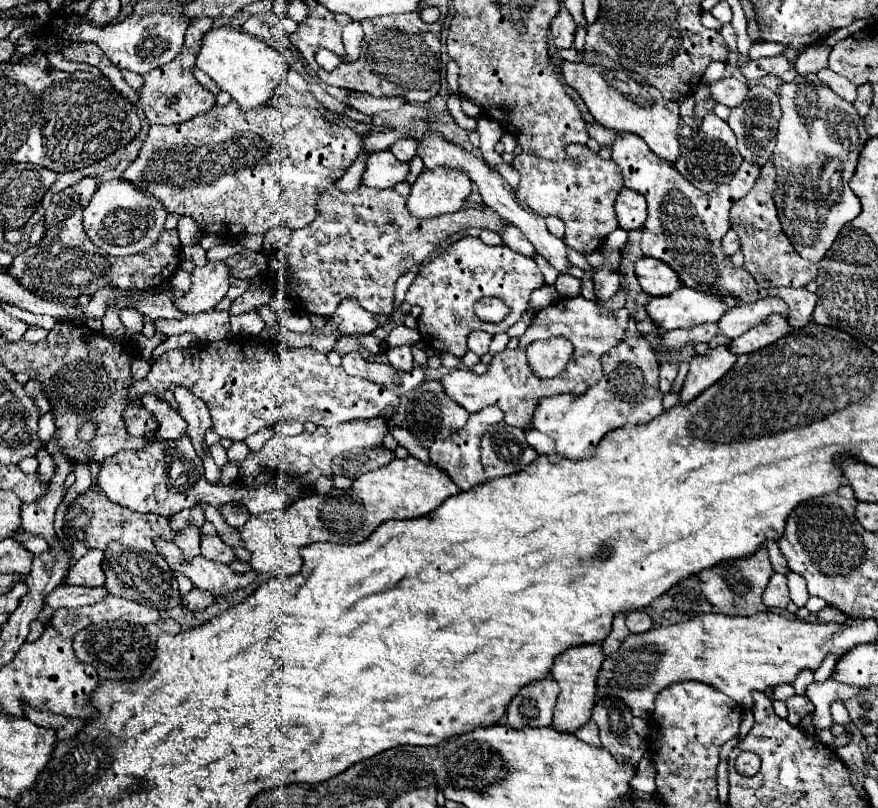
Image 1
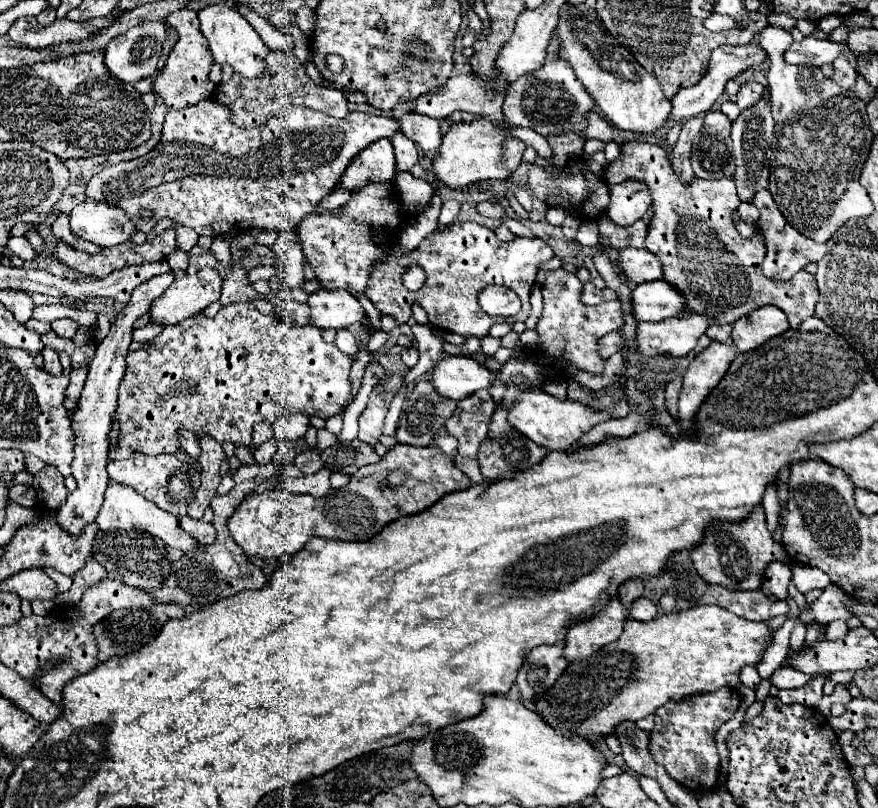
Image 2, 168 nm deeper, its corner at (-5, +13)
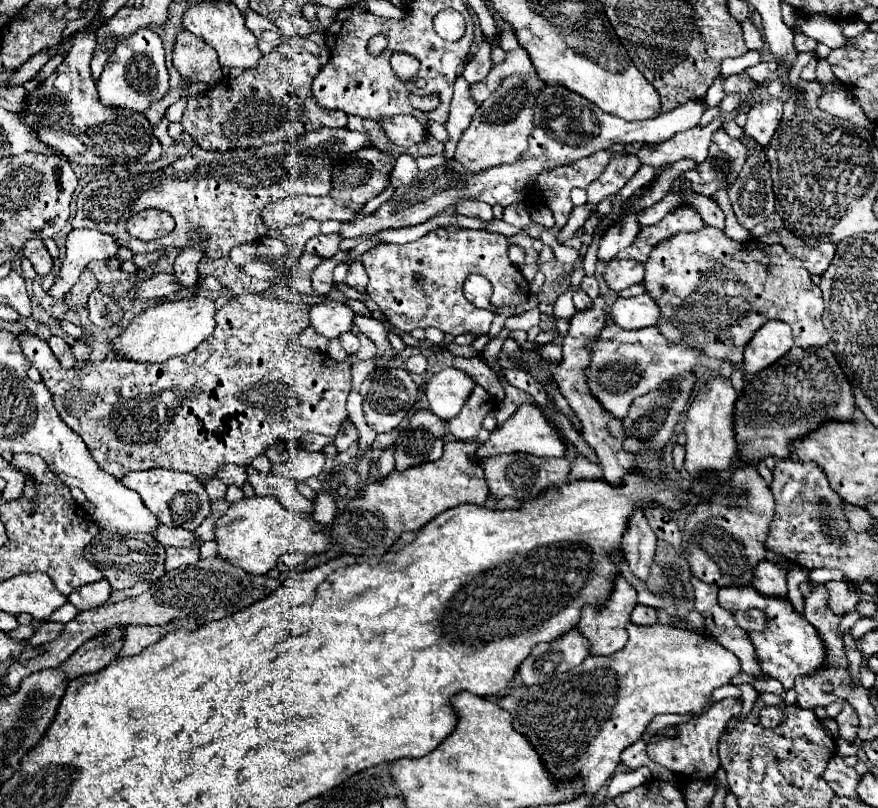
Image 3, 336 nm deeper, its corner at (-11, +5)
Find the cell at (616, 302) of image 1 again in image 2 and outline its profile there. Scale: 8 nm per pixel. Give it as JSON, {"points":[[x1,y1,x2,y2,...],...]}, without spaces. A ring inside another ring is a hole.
{"points":[[586,282,584,284,584,292,582,292,582,302,584,304,602,304,602,302,608,302,608,300,616,300,616,292,610,290,610,288,604,288,604,290,596,290,592,282]]}

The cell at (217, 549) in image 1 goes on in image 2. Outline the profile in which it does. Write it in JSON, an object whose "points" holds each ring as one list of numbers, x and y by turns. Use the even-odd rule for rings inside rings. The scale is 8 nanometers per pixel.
{"points":[[182,516,180,518,180,526,194,536,200,544,212,544,216,540,216,530,212,524,204,522,204,520,192,520,190,516]]}

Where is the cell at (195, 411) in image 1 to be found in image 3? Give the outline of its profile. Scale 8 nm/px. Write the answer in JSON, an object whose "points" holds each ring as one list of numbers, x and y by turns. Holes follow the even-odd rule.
{"points":[[234,464,222,466,216,476,224,477,224,484,228,487,231,485,242,487,248,478,246,468,243,466,234,466]]}

